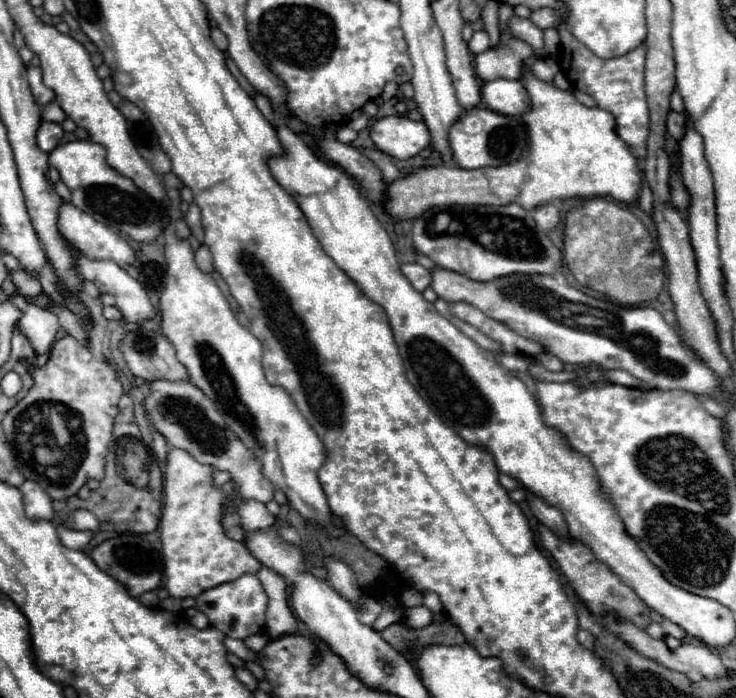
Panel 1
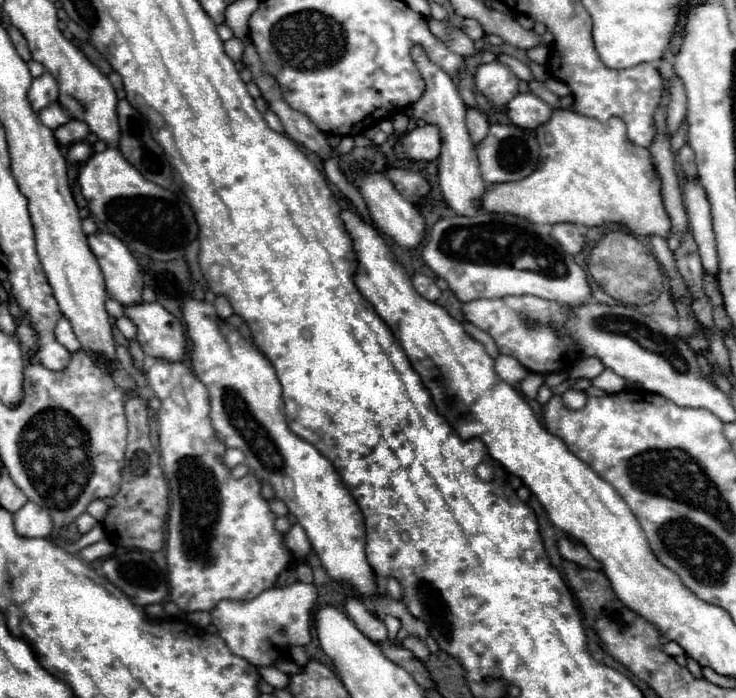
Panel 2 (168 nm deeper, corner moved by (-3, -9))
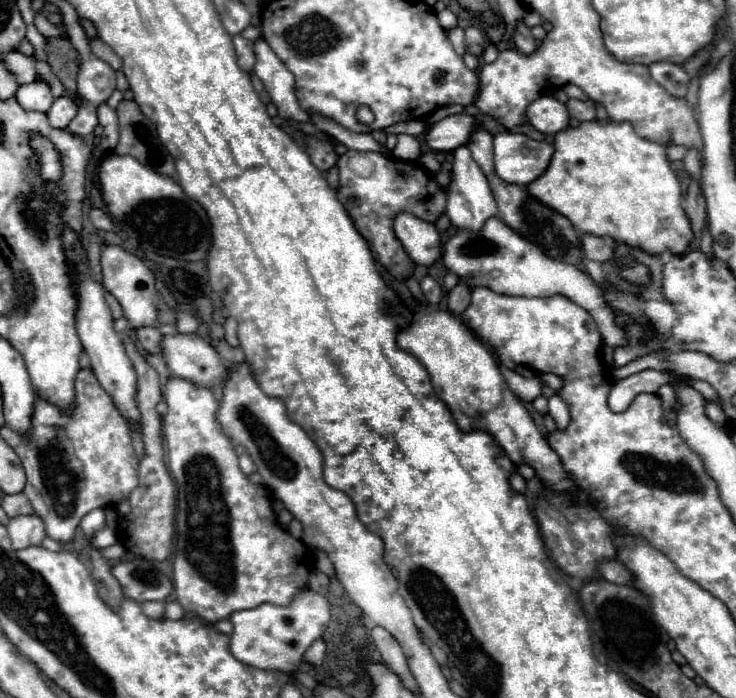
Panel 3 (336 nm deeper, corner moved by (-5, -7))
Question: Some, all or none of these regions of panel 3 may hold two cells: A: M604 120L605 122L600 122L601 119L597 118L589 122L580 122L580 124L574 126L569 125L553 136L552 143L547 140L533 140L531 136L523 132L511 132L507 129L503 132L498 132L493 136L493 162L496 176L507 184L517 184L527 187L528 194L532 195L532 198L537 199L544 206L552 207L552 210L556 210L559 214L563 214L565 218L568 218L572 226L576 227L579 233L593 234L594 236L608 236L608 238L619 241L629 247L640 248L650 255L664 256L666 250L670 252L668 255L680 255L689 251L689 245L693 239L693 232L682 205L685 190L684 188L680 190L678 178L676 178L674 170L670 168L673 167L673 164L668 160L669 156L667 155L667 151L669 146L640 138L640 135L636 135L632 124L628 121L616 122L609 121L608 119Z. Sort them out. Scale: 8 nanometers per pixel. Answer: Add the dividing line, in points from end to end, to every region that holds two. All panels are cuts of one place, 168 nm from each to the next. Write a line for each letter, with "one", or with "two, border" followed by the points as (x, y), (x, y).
A: two, border (552, 142), (553, 151), (545, 170), (527, 187)

